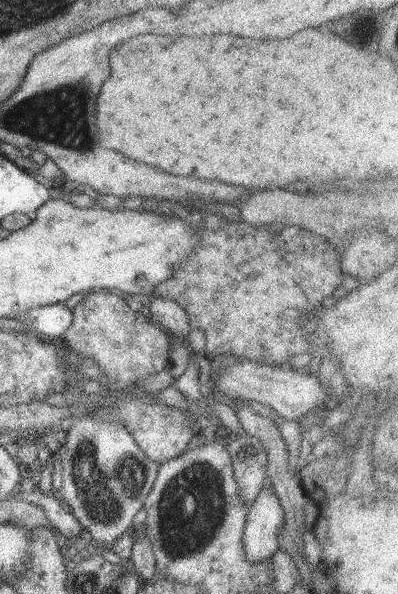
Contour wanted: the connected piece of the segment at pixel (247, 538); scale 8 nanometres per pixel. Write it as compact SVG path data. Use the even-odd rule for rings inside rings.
M265 485L256 497L256 503L247 510L242 547L250 563L271 561L278 553L278 529L284 521L284 509L279 497Z

